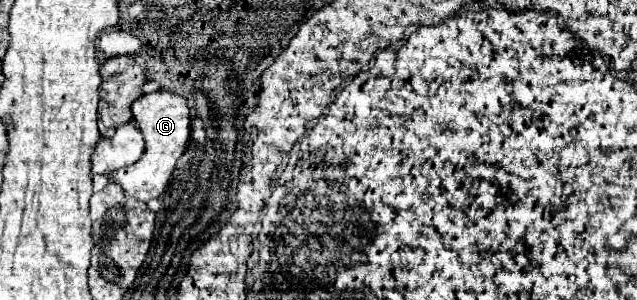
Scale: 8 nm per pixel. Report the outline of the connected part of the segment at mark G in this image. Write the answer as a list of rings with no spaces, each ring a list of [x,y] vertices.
[[[149,93],[141,95],[131,105],[133,119],[143,133],[145,139],[145,151],[141,159],[129,167],[123,167],[119,171],[111,171],[109,183],[115,183],[123,189],[125,195],[131,195],[143,203],[149,199],[155,199],[161,195],[161,191],[167,187],[171,173],[175,169],[175,163],[183,155],[187,141],[189,141],[189,107],[187,101],[173,93]]]

